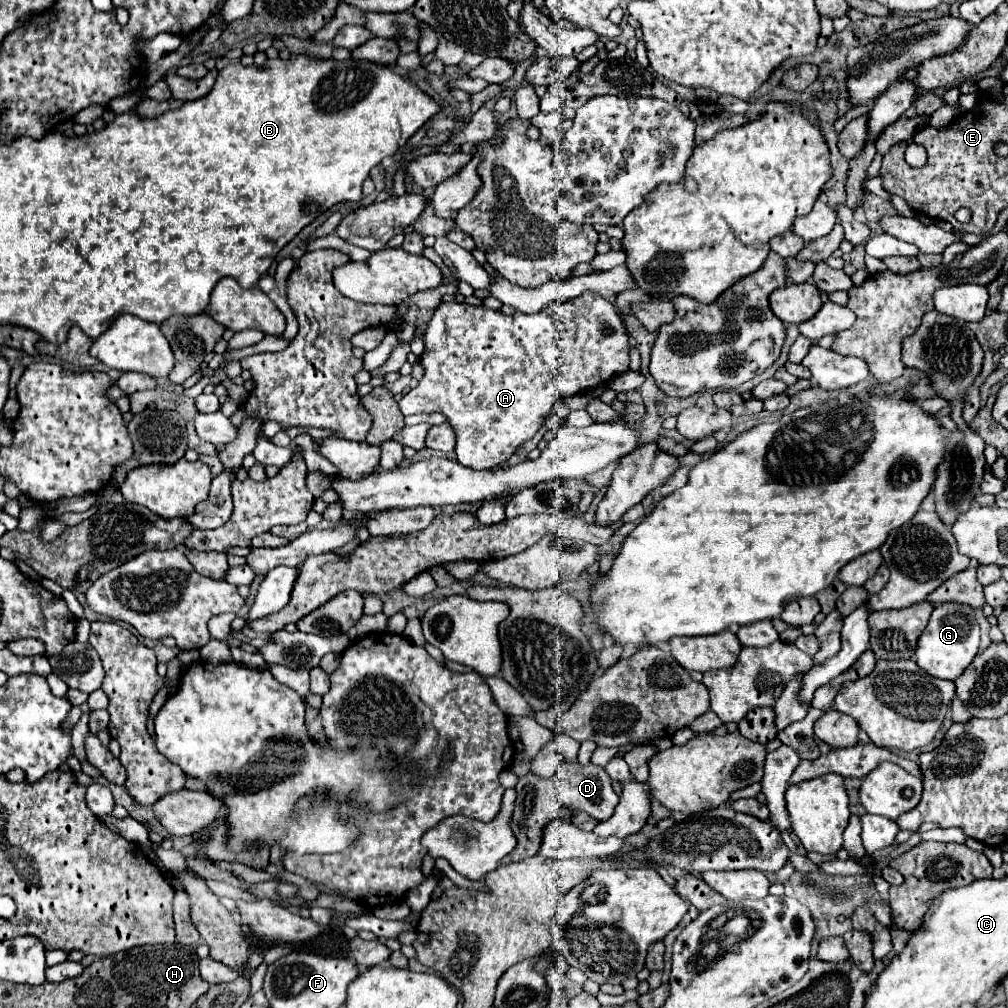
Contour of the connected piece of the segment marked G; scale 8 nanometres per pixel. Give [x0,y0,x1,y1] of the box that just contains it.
[913,602,979,680]

